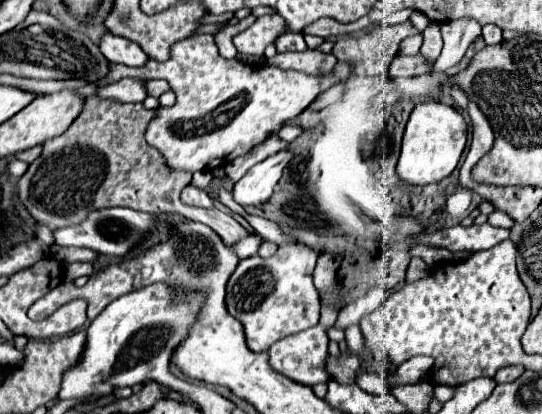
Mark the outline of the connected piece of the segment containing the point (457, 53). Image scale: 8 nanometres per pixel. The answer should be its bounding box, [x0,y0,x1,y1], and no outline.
[433,17,481,71]

